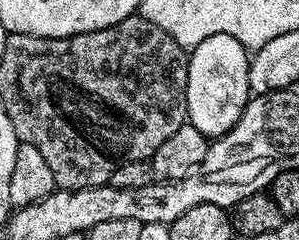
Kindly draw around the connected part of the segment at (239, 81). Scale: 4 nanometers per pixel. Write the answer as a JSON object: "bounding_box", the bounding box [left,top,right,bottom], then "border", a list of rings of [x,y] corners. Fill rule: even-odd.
{"bounding_box":[187,33,253,140],"border":[[[213,33],[201,45],[190,48],[187,61],[187,122],[195,126],[208,140],[229,133],[241,117],[245,105],[253,98],[249,85],[251,61],[247,48],[229,37],[229,33]]]}

